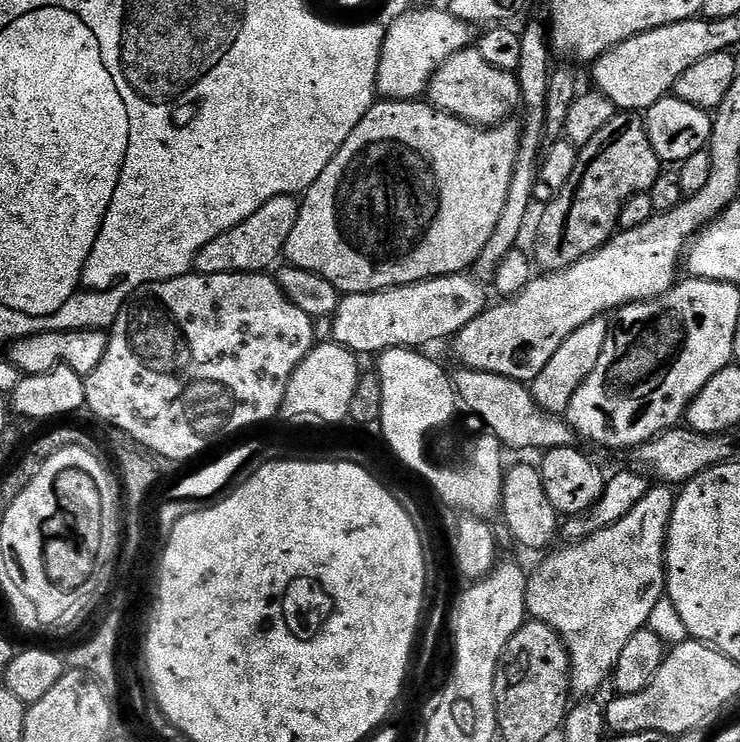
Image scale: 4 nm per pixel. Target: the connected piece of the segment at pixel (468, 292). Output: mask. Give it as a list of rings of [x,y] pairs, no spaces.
[[[456,272],[453,276],[435,276],[422,282],[404,284],[401,288],[383,288],[377,292],[354,292],[345,295],[336,307],[336,315],[330,320],[331,339],[352,352],[365,352],[368,356],[373,355],[372,357],[395,348],[420,350],[425,347],[423,344],[432,344],[435,340],[451,341],[490,304],[483,282],[468,275],[472,274]]]

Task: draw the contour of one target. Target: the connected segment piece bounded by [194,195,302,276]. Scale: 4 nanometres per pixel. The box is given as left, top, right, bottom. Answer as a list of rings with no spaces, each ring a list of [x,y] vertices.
[[[295,195],[270,198],[270,202],[266,202],[253,216],[246,218],[246,222],[226,230],[226,234],[218,234],[218,238],[214,238],[214,242],[206,242],[206,246],[202,246],[202,250],[196,256],[195,271],[202,276],[226,274],[227,272],[267,273],[268,267],[276,259],[284,256],[284,247],[290,242],[290,234],[294,234],[294,226],[300,217],[301,207],[301,201]]]

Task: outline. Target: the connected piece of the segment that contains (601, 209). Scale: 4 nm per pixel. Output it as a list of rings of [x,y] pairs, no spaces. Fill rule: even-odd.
[[[621,111],[610,122],[610,126],[594,134],[590,143],[579,149],[578,156],[583,164],[575,177],[574,186],[561,192],[543,209],[544,217],[540,220],[540,241],[536,244],[534,260],[539,267],[541,264],[544,272],[562,270],[586,258],[591,252],[598,251],[607,240],[611,240],[617,231],[624,204],[640,192],[651,193],[654,182],[662,171],[662,161],[651,145],[648,121],[643,115],[634,112]]]

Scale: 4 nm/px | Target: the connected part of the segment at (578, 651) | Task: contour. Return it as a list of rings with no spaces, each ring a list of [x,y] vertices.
[[[652,486],[649,487],[646,498],[642,498],[642,502],[638,502],[638,506],[634,506],[634,510],[630,510],[630,514],[626,514],[626,518],[618,518],[618,522],[614,522],[610,526],[606,526],[602,530],[598,530],[594,534],[587,536],[585,540],[577,540],[569,543],[568,548],[564,548],[561,552],[556,552],[553,556],[548,556],[533,571],[528,578],[528,614],[533,620],[540,620],[544,624],[551,626],[564,639],[564,644],[568,647],[569,659],[572,662],[572,686],[571,691],[577,692],[577,697],[588,698],[599,690],[603,684],[607,685],[612,679],[613,672],[616,671],[616,663],[618,658],[622,658],[622,649],[625,648],[626,642],[630,642],[630,638],[634,638],[634,634],[638,634],[640,628],[647,625],[650,618],[650,610],[654,610],[654,606],[658,606],[660,600],[666,596],[666,573],[664,571],[664,546],[668,542],[668,527],[670,526],[670,518],[672,511],[676,505],[677,493],[668,486]]]

